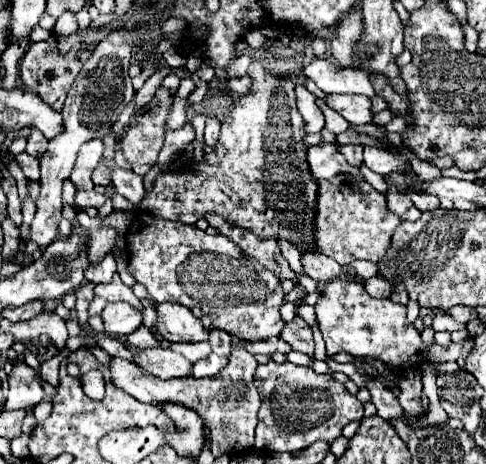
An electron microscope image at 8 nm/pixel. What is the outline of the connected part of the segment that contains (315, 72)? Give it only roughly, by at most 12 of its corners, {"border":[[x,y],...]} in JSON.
{"border":[[315,58],[303,74],[329,94],[376,95],[366,72]]}

